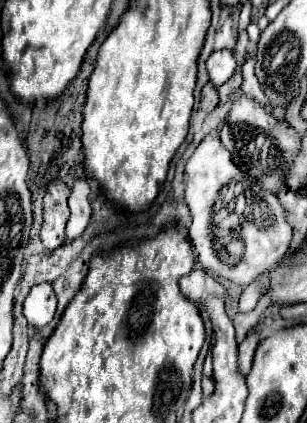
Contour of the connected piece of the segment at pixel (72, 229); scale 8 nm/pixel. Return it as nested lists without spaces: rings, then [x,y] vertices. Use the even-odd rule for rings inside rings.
[[[77,180],[73,192],[69,196],[71,218],[67,222],[67,242],[73,242],[83,234],[91,220],[91,202],[89,202],[89,184],[85,180]]]

